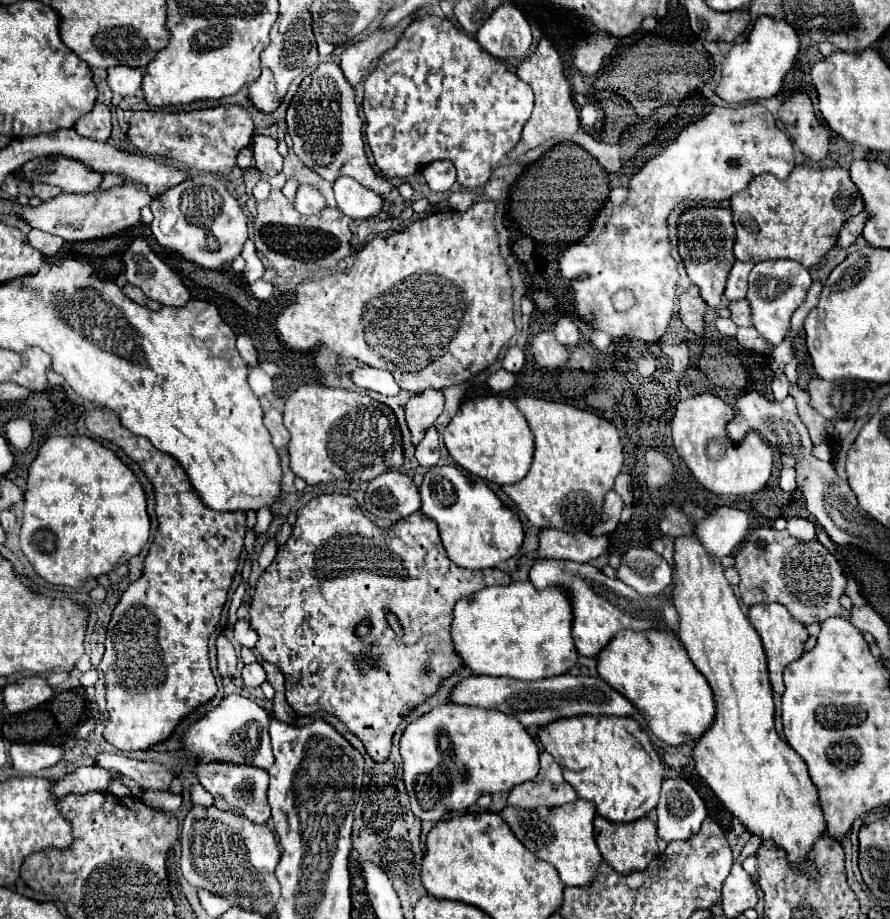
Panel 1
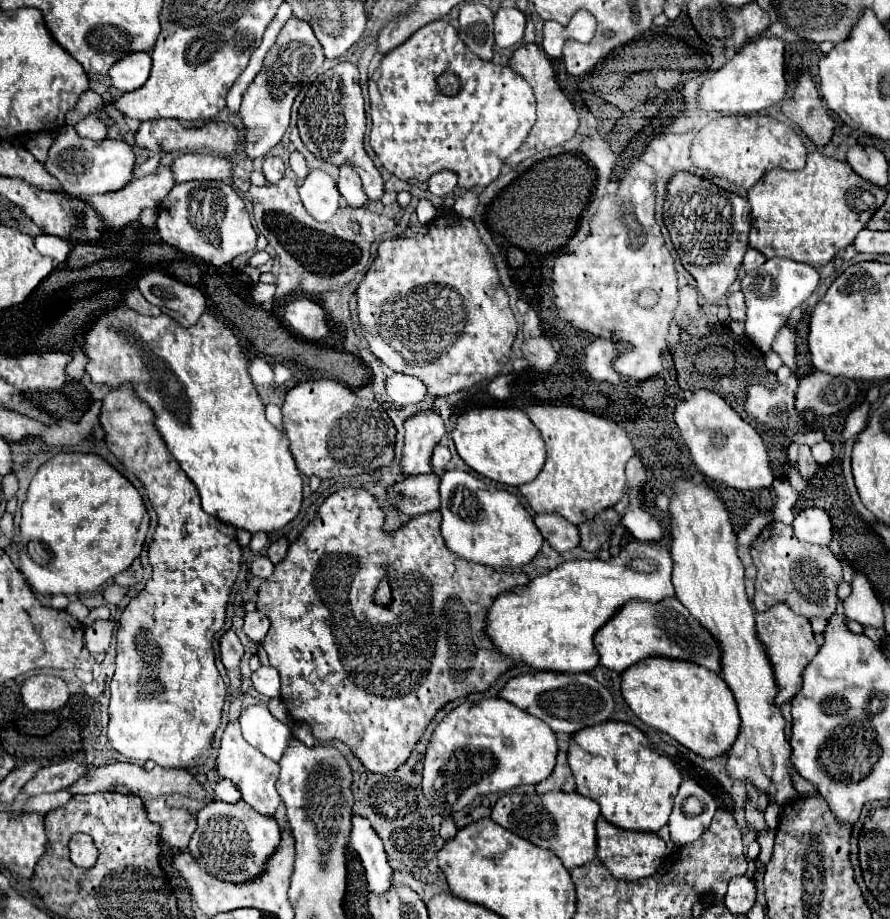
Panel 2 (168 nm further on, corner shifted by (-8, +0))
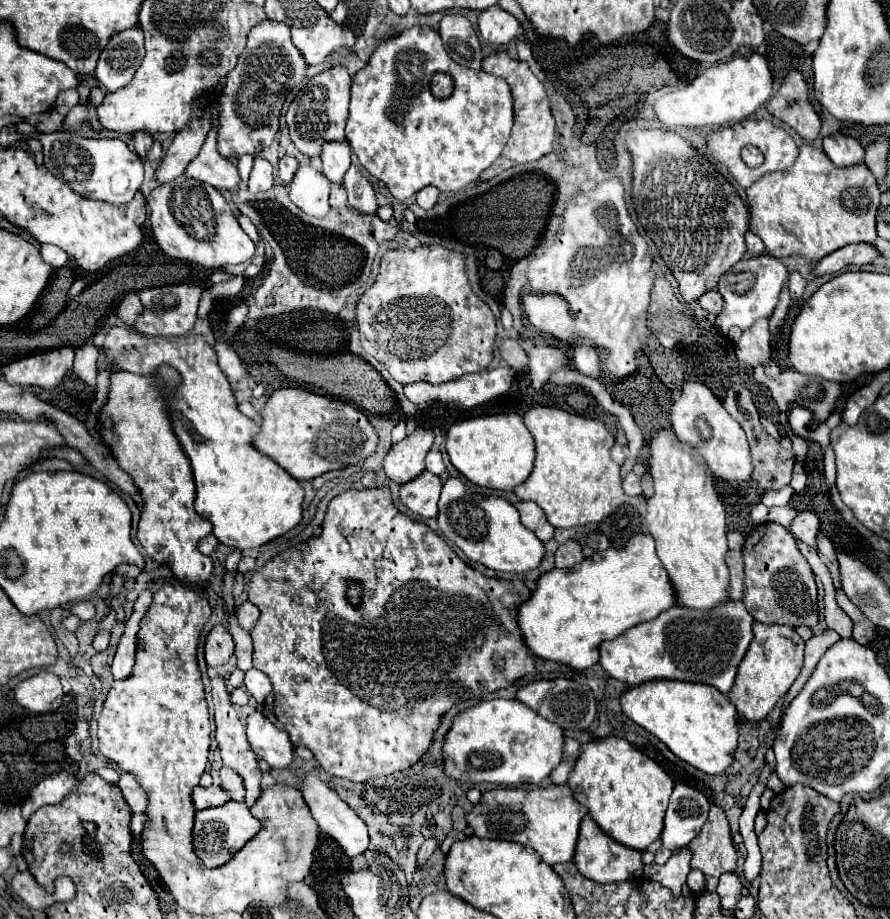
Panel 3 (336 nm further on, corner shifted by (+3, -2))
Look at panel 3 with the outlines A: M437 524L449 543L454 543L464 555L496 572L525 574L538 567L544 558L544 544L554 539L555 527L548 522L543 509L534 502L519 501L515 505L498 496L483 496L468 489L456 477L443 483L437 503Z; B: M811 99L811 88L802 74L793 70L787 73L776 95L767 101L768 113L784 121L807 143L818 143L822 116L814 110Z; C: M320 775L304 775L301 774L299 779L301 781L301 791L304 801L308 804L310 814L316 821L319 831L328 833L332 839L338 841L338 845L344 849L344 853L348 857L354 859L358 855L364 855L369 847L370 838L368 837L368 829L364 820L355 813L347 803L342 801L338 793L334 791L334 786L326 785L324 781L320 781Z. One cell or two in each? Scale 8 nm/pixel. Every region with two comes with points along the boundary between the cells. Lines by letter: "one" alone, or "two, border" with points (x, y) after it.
A: two, border (515, 505), (521, 523), (543, 544)
B: one
C: one

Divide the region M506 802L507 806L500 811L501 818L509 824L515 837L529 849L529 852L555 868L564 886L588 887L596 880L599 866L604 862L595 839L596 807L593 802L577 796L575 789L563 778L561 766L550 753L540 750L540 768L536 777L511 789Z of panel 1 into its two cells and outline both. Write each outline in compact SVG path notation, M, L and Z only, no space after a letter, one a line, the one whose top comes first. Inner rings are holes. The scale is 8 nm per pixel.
M540 750L540 768L536 777L511 789L506 804L528 809L555 809L577 799L580 797L563 778L561 766L550 753Z
M577 799L555 809L506 806L500 811L500 816L529 852L555 868L564 886L588 887L596 880L604 860L595 839L596 807L593 802Z

